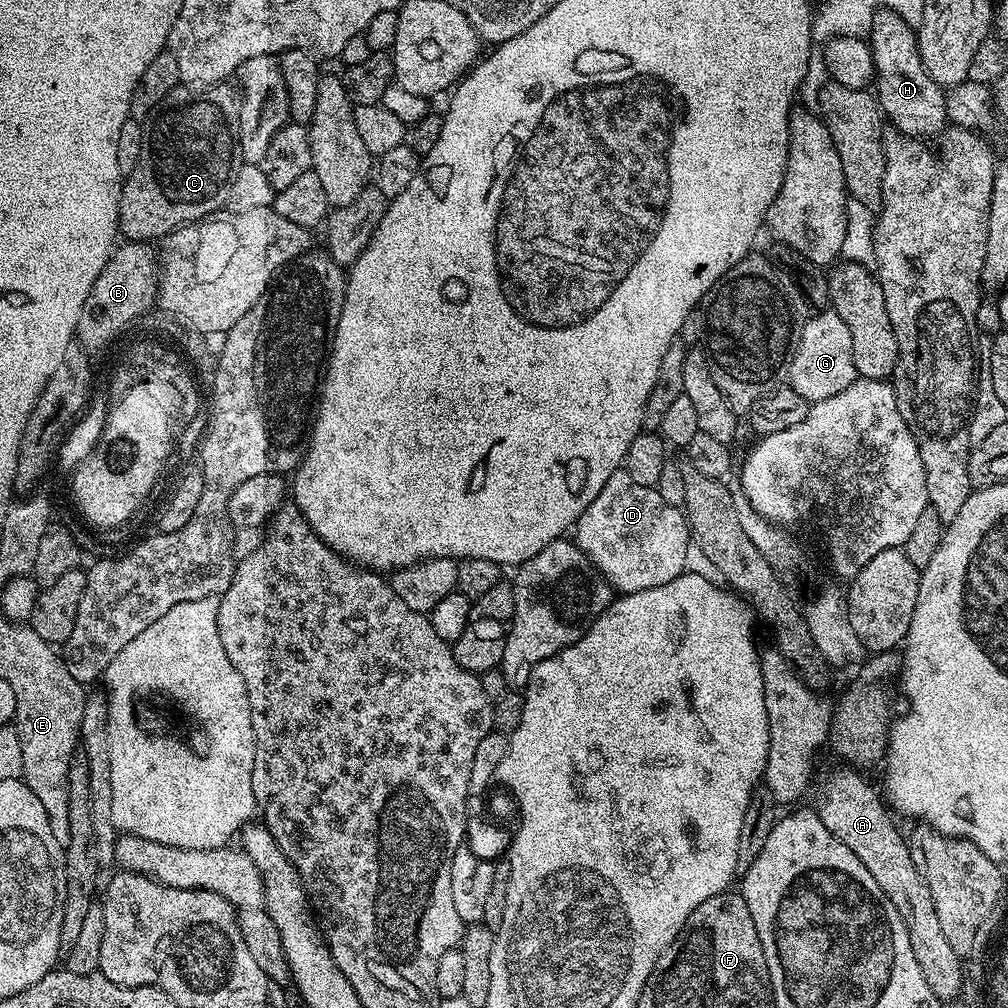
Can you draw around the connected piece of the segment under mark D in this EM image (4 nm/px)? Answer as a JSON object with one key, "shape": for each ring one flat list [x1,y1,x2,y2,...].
{"shape":[[625,470,610,474,598,498,594,498,594,502,590,502,590,506,586,506,586,510,582,510,582,514,576,519,575,532,574,543,587,554,588,560,617,593,661,588,666,582,674,582,674,578,685,572,686,546,690,539,688,517,681,509,670,506,670,502,666,502,666,498,662,498,655,487,635,483]]}

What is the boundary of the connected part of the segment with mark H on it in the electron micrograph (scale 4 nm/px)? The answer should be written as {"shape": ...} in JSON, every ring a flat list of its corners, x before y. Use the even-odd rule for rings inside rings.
{"shape":[[881,10,876,13,870,33,870,47,876,67,874,95,881,113,890,124,892,119,891,127,895,131,913,138,939,137,949,123,946,92,934,82,934,78,930,78,926,66,922,64,916,33,917,29,905,22,897,12]]}

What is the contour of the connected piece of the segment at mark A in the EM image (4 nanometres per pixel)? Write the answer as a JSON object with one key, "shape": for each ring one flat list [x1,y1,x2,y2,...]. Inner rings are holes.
{"shape":[[841,768,832,773,825,786,822,804,817,812,820,821,851,853,855,854,866,870,874,874,874,880,890,898,910,936,915,958,922,968,926,982,941,1000,954,999,961,993,964,983,964,964,939,925,938,912,930,888,921,878,920,871,910,858,907,839,900,834,881,793,852,768]]}

